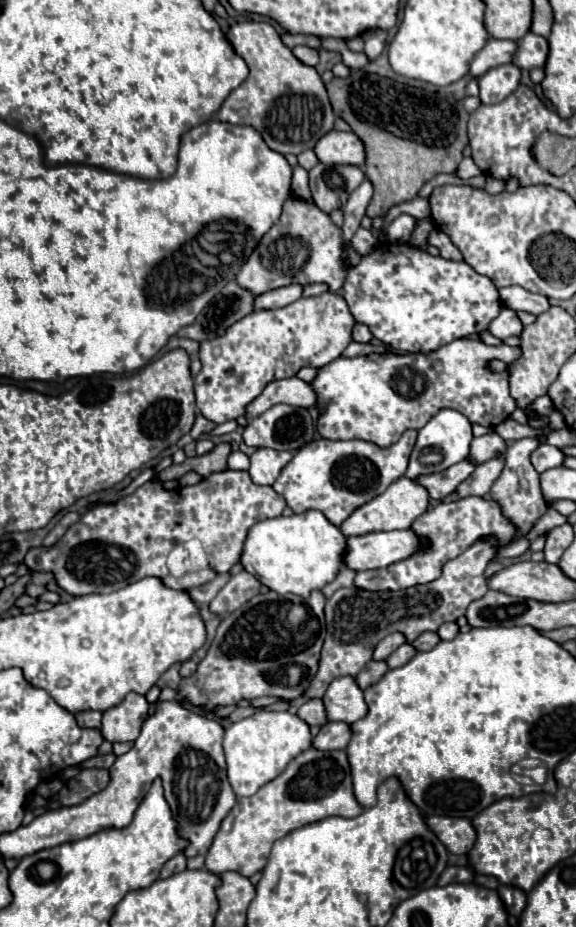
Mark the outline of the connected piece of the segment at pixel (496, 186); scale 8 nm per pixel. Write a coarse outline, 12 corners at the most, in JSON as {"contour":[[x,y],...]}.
{"contour":[[486,178],[488,194],[500,194],[506,188],[506,180]]}

